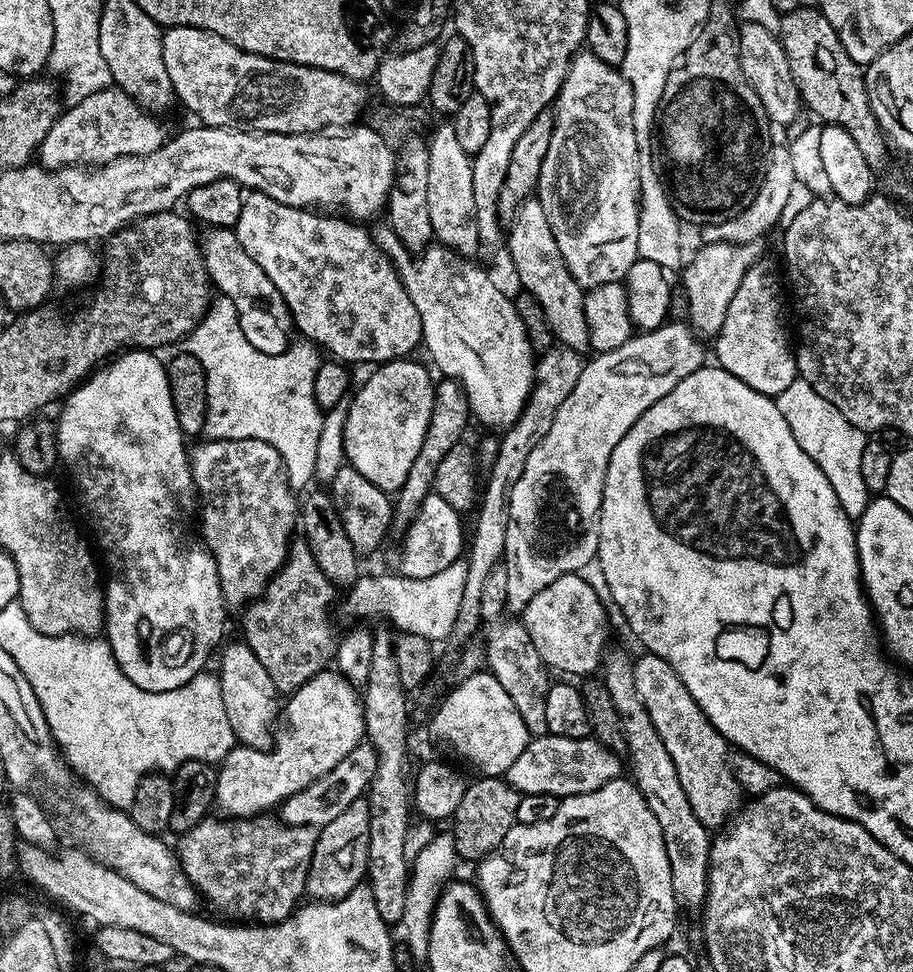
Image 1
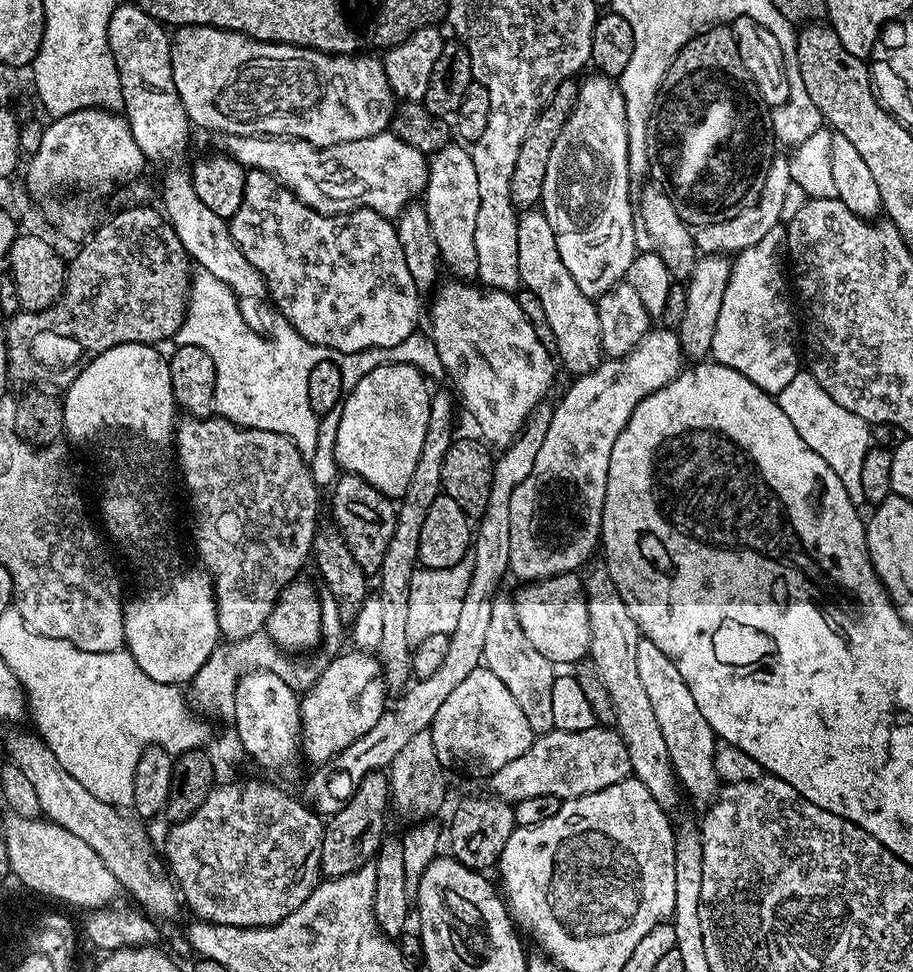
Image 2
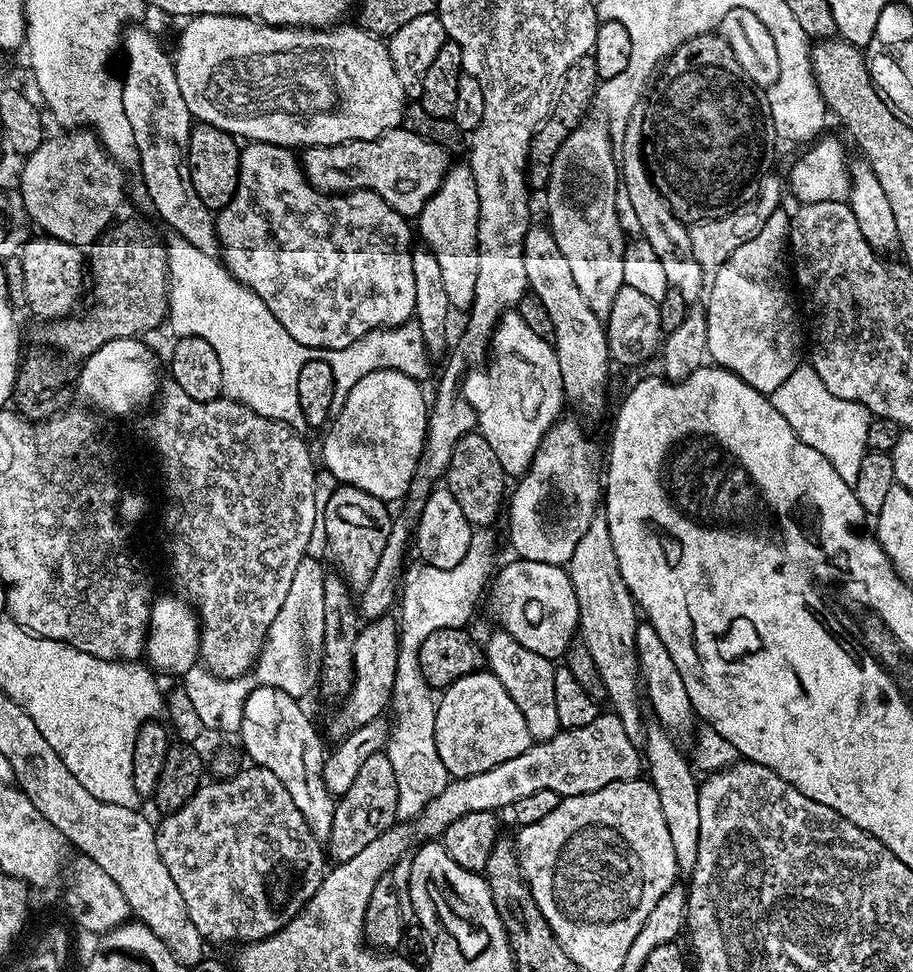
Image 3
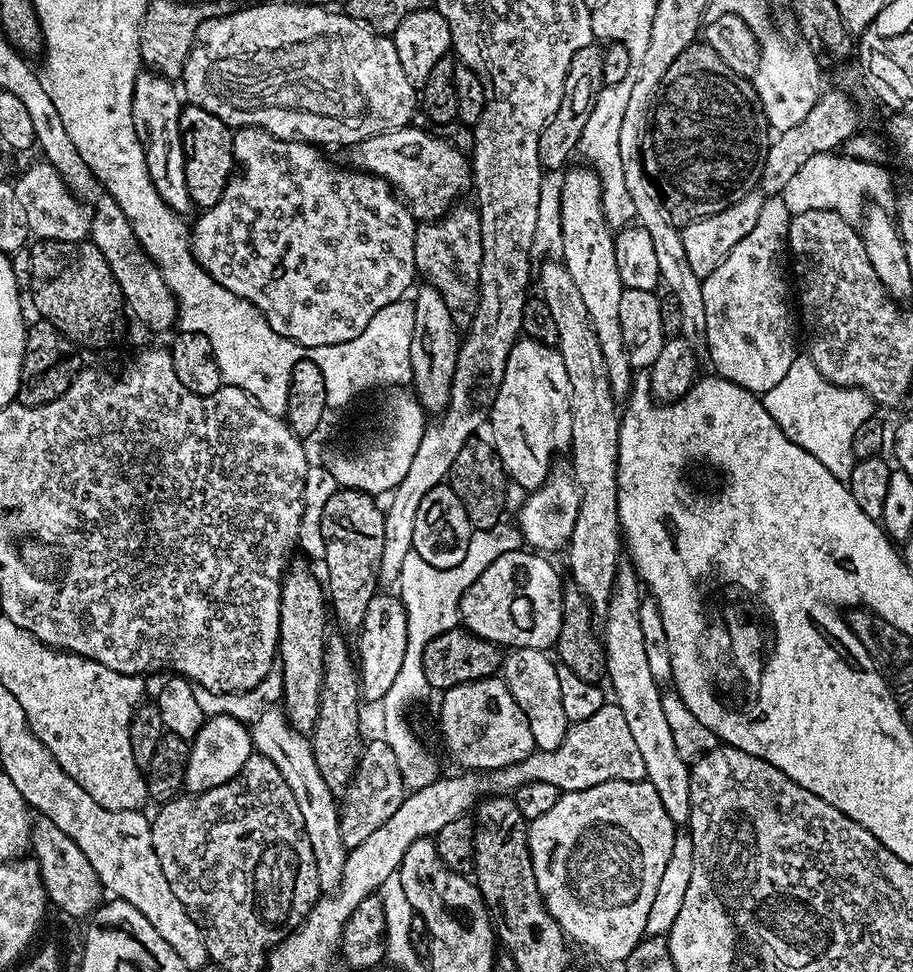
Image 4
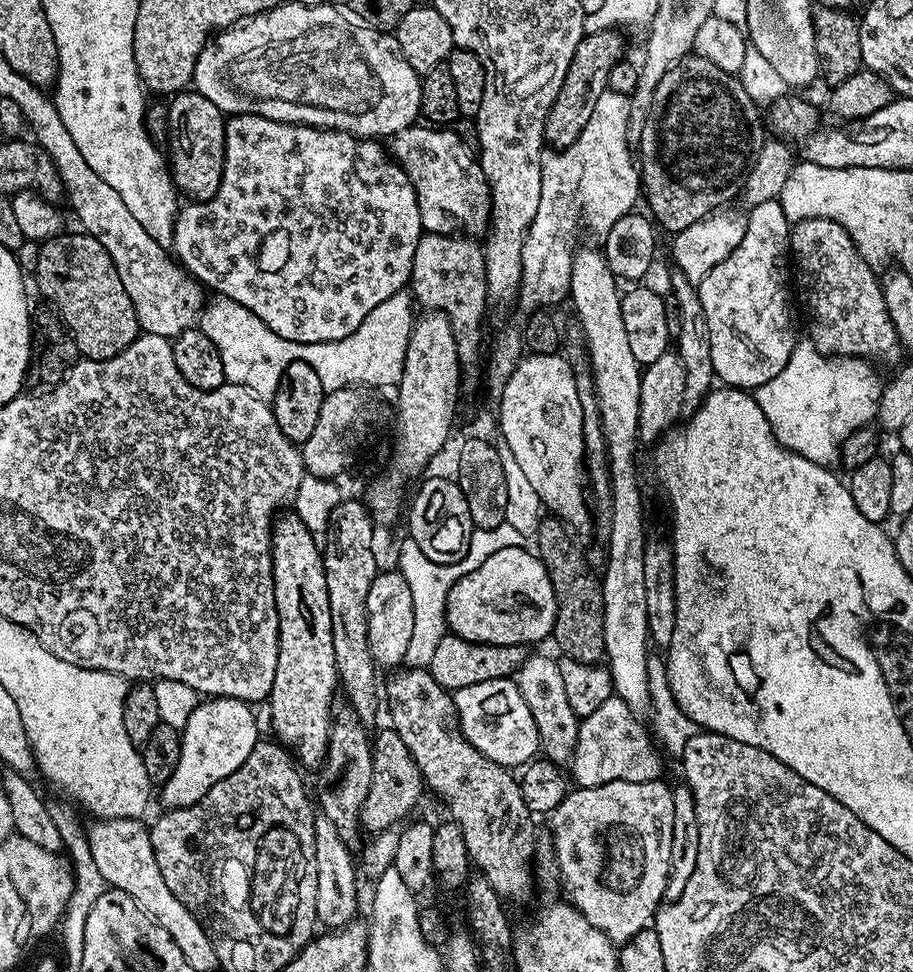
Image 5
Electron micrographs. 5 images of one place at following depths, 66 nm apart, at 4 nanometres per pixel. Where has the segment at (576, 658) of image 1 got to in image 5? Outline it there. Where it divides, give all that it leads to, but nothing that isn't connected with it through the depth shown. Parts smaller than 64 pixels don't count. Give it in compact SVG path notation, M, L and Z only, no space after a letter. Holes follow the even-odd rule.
M527 547L498 550L498 554L490 554L482 566L454 582L444 611L451 635L479 644L525 646L551 637L556 617L554 586L550 586L550 576L539 555L528 551Z

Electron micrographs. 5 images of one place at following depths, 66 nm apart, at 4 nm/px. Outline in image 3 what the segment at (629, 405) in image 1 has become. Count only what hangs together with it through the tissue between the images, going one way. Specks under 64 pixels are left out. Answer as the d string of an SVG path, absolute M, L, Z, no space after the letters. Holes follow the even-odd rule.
M557 420L542 438L528 471L519 477L520 485L513 492L511 489L510 499L506 504L508 536L516 551L513 553L521 560L567 565L582 534L586 534L590 522L598 514L598 505L602 500L602 480L601 477L600 480L596 477L596 448L592 445L591 438L580 429L581 421L576 420Z

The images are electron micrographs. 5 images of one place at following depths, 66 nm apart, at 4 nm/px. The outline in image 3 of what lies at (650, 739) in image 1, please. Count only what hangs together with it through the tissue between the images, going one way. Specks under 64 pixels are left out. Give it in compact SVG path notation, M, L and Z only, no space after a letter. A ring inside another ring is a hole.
M597 514L592 519L566 567L578 598L579 639L584 648L590 650L590 658L594 658L594 666L598 666L598 674L602 674L602 682L608 691L607 703L612 704L611 711L622 722L622 726L626 726L630 742L643 745L646 723L640 717L642 688L636 662L638 609L622 578L622 570L618 570L618 554L614 554L614 542L610 542L608 519L604 515Z

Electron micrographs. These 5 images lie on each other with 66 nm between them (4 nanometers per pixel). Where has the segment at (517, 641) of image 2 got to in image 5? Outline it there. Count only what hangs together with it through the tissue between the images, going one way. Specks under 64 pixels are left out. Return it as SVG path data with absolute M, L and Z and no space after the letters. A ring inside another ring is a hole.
M529 655L528 661L518 669L515 682L522 698L526 698L526 706L530 706L530 714L534 714L534 726L538 726L540 752L553 763L564 766L571 761L572 751L578 742L580 720L570 710L570 701L566 699L566 685L562 682L560 665L548 656Z

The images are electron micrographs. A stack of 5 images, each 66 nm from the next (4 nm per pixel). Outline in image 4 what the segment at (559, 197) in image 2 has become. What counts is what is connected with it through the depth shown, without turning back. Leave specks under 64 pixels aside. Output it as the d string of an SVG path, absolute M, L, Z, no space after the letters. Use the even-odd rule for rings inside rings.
M591 166L583 167L569 167L560 182L562 262L566 270L570 270L570 278L574 278L578 294L582 294L582 303L586 305L586 314L590 314L594 334L598 334L598 346L602 346L602 358L606 360L612 394L616 398L624 398L634 387L634 369L622 342L622 322L618 322L618 302L622 302L625 287L618 278L614 232L604 216L600 175Z

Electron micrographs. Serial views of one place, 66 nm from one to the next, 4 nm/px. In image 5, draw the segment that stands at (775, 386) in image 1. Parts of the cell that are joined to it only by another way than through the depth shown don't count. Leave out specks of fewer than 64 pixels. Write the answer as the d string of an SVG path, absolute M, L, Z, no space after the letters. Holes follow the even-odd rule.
M779 200L762 202L747 213L746 234L734 246L732 253L698 285L706 326L710 330L710 362L716 371L715 379L741 390L754 390L774 374L782 374L782 366L790 362L790 354L798 343L796 328L792 325L792 304L788 301L790 288L790 221Z

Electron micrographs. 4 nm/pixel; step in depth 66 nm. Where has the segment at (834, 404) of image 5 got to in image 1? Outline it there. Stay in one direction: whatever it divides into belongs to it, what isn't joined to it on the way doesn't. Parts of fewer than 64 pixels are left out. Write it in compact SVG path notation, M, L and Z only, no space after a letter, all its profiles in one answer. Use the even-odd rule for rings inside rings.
M799 378L790 382L790 386L786 386L786 390L774 399L778 410L782 410L782 418L786 418L786 426L790 426L790 434L798 438L798 446L814 458L822 474L826 474L830 486L834 486L834 494L838 494L842 510L852 521L859 521L870 499L866 482L862 482L865 429L855 428L830 401L814 390L814 386L810 386L810 382Z

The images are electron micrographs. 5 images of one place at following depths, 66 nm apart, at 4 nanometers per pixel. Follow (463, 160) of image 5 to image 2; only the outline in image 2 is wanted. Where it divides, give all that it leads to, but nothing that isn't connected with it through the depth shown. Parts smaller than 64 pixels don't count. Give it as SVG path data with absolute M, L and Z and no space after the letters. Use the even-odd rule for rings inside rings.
M391 130L374 134L370 138L358 138L354 142L342 142L325 148L315 148L305 140L294 140L278 136L230 136L219 137L221 153L236 160L246 170L265 172L296 195L297 200L310 205L315 212L339 214L350 212L354 206L372 208L378 214L395 218L407 204L413 203L428 187L429 157L408 145Z

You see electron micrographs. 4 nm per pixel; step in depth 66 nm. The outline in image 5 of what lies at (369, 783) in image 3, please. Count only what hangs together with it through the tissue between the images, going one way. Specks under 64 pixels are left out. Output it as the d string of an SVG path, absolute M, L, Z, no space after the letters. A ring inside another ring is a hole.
M384 726L371 741L372 745L372 781L370 792L366 794L360 807L360 826L365 833L375 834L389 831L420 800L422 781L418 766L413 762L410 750L402 738L390 726Z

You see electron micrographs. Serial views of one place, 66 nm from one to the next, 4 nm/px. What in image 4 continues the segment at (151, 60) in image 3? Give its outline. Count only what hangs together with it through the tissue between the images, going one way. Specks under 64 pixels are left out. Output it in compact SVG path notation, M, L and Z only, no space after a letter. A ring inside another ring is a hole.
M142 70L136 76L132 95L134 130L138 134L138 142L142 142L142 150L146 154L146 168L150 174L150 182L154 182L154 190L158 190L166 206L170 206L175 212L188 214L188 211L193 211L194 205L190 190L186 186L184 139L180 133L182 96L177 85L175 88L172 84L175 83L169 77L151 70Z

